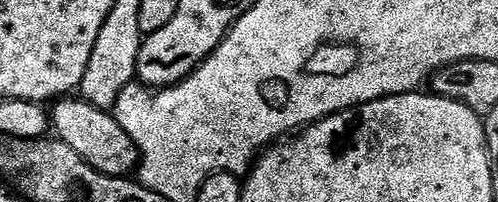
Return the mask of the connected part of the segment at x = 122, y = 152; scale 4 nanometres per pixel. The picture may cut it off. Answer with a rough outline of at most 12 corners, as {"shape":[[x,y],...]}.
{"shape":[[50,106],[54,136],[98,173],[127,177],[139,152],[114,112]]}

